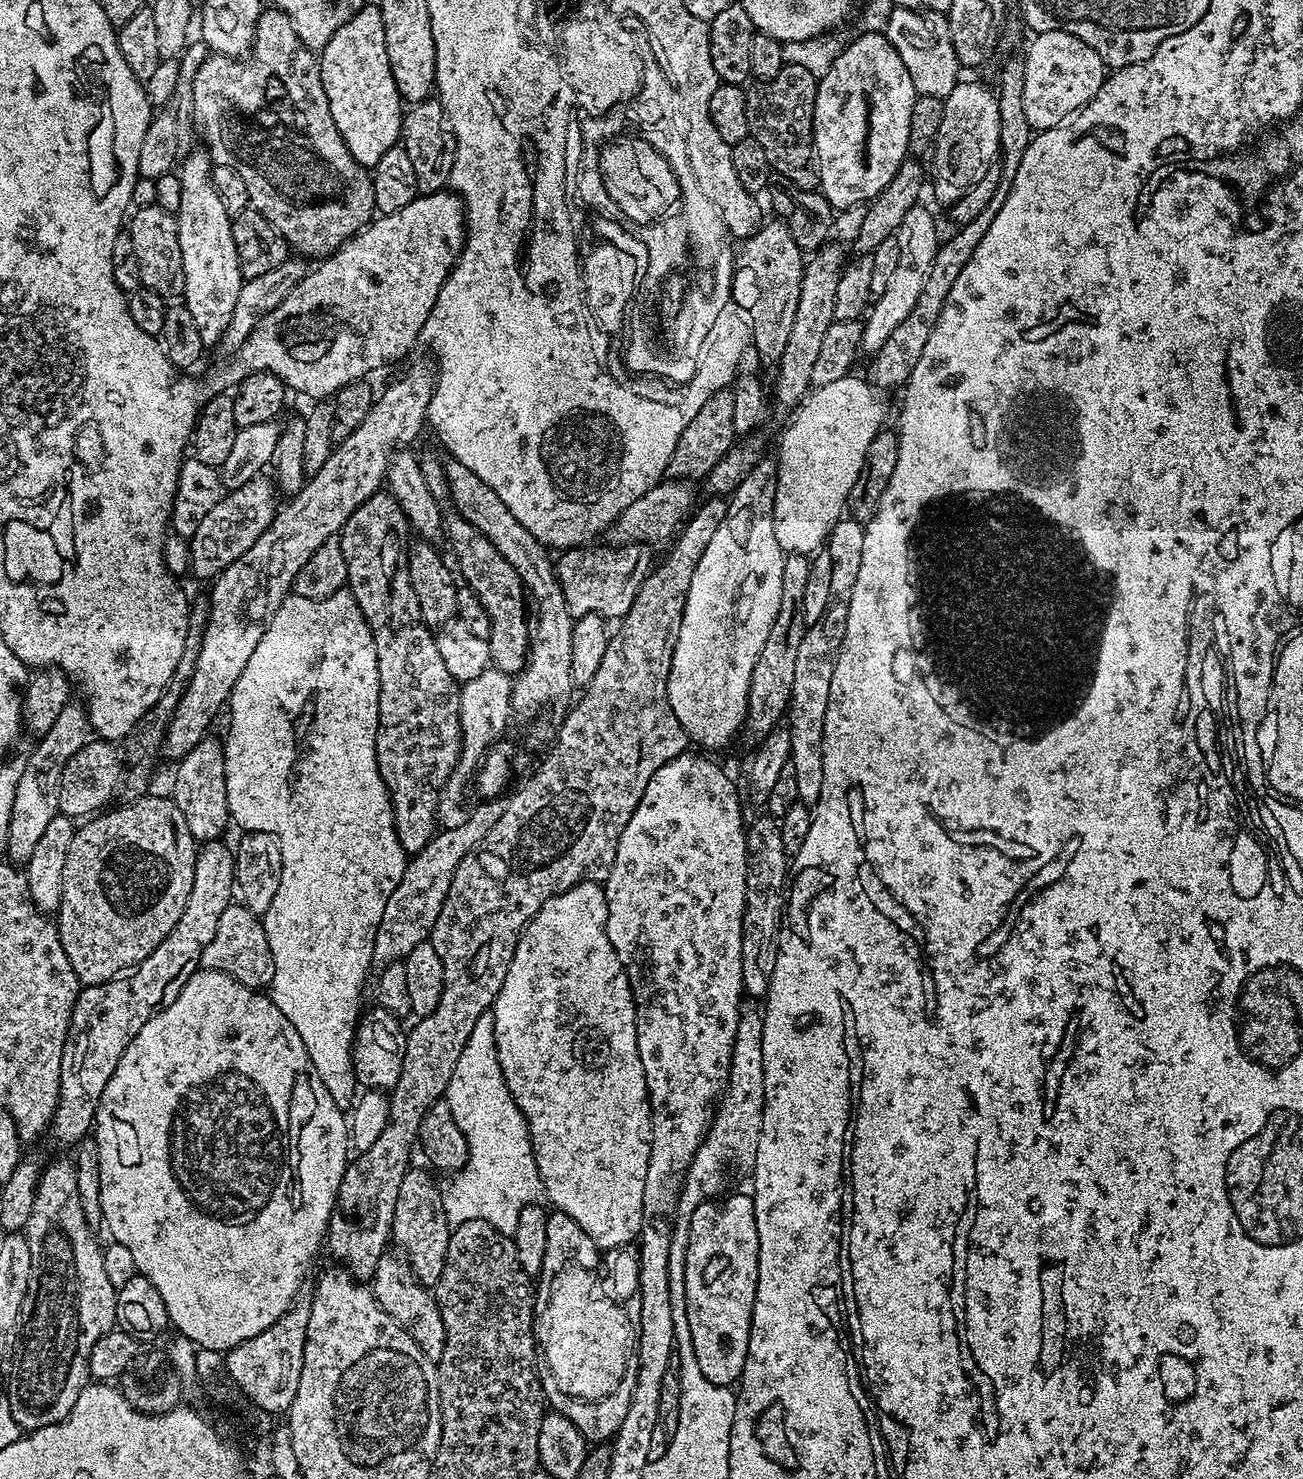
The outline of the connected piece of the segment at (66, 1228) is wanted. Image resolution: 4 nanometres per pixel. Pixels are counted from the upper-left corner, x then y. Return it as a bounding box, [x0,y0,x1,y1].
[6,1159,116,1430]

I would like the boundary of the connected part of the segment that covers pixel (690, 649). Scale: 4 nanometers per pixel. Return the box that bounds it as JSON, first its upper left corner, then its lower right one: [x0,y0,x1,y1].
[668,458,786,748]

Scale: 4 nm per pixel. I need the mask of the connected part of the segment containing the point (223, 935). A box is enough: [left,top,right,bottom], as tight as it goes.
[200,902,274,990]

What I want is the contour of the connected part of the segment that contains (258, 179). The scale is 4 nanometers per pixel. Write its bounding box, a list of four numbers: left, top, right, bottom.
[193,6,376,257]

